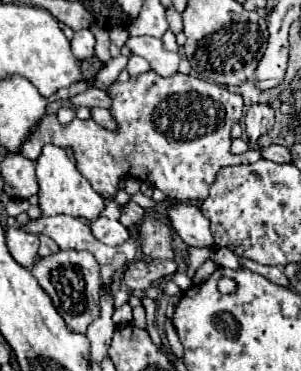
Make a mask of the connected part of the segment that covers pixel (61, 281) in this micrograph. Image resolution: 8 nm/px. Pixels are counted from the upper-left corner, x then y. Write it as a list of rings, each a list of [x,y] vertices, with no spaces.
[[[61,250],[47,260],[35,262],[35,268],[31,272],[39,286],[51,296],[57,312],[63,316],[63,320],[75,330],[85,334],[93,318],[99,314],[99,264],[93,258],[91,252],[79,252],[79,250]]]

